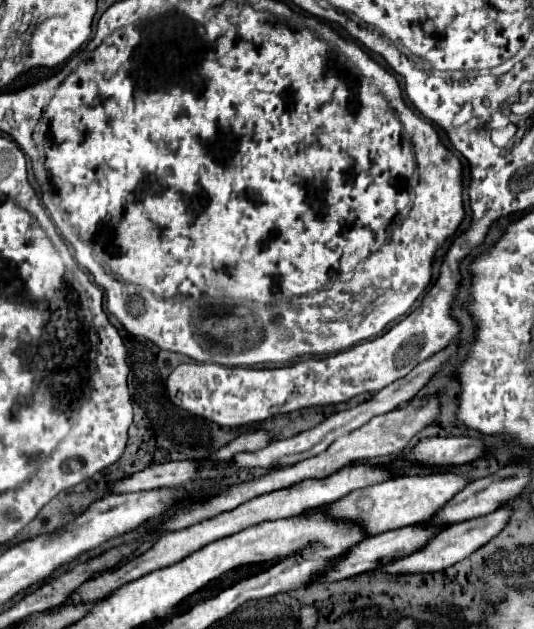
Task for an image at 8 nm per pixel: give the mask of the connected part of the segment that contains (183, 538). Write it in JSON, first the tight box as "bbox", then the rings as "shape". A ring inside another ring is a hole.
{"bbox":[68,466,392,604],"shape":[[[346,466],[342,470],[338,470],[336,474],[324,478],[324,480],[302,480],[300,484],[294,484],[290,488],[284,488],[284,490],[278,490],[278,492],[270,492],[270,494],[264,494],[264,496],[258,496],[256,500],[250,500],[246,504],[240,504],[238,508],[230,510],[230,512],[222,512],[214,518],[208,518],[200,524],[194,524],[190,528],[184,528],[184,530],[178,530],[178,532],[168,532],[164,536],[160,536],[150,550],[146,550],[144,554],[136,556],[136,558],[130,558],[126,560],[124,564],[120,564],[118,568],[114,570],[108,570],[92,580],[88,580],[86,584],[82,584],[78,588],[78,592],[72,594],[72,598],[68,600],[68,604],[72,604],[74,600],[80,600],[80,602],[94,602],[94,600],[100,600],[104,596],[108,596],[110,592],[118,590],[120,586],[132,582],[132,580],[138,580],[140,576],[148,574],[148,572],[154,572],[162,566],[172,566],[174,562],[180,562],[182,558],[190,556],[192,552],[204,548],[206,544],[214,542],[214,540],[220,540],[220,538],[226,538],[226,536],[232,536],[236,532],[242,532],[250,526],[256,526],[260,522],[266,522],[266,520],[280,520],[280,518],[290,518],[290,516],[298,516],[302,512],[306,512],[308,508],[318,508],[318,506],[324,506],[324,504],[330,504],[354,490],[362,490],[362,488],[368,488],[368,486],[374,486],[374,484],[380,484],[380,482],[386,482],[390,480],[392,474],[382,470],[380,466]]]}

